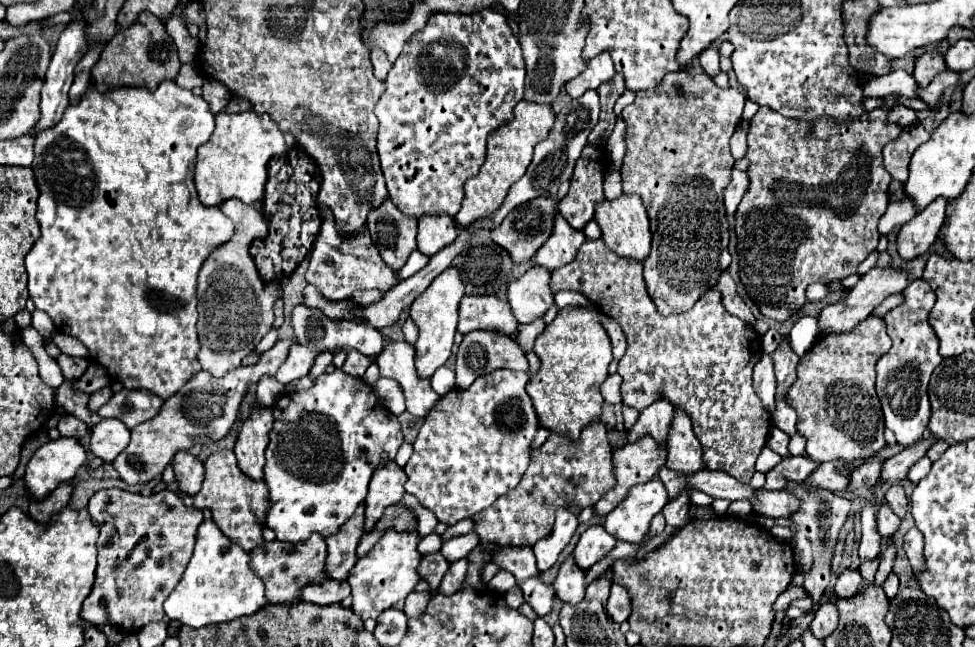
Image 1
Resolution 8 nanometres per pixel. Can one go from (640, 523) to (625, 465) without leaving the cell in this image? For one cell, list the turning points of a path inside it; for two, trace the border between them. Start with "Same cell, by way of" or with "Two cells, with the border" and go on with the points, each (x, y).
Two cells, with the border (605, 518), (608, 513), (616, 509), (627, 497), (628, 491), (632, 487), (648, 483), (648, 481), (658, 476)

